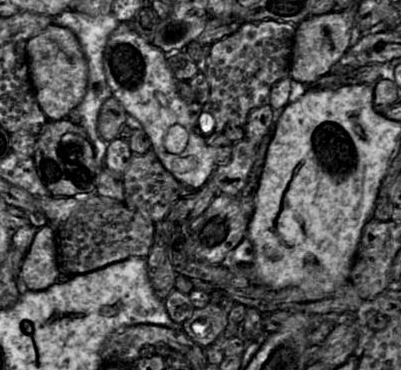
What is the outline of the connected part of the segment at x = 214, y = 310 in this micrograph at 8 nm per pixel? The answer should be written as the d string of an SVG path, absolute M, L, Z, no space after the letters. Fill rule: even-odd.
M209 303L203 308L194 308L192 315L182 323L182 331L196 344L207 347L225 330L229 323L228 315L217 305Z

